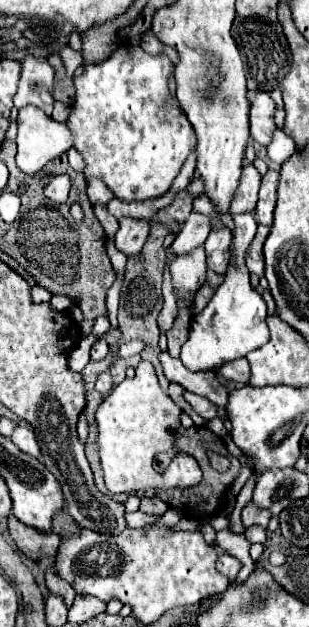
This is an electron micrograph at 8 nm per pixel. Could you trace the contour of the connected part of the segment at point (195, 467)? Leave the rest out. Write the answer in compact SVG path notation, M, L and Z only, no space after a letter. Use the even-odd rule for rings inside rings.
M141 361L137 365L137 373L133 379L123 379L117 387L113 387L113 391L109 393L109 397L99 405L97 413L95 413L95 429L97 429L97 451L99 451L99 463L101 469L105 473L105 483L107 489L115 494L133 493L133 491L141 491L141 489L169 489L169 487L191 487L191 485L199 485L201 483L201 467L197 463L195 457L177 451L173 455L171 465L163 471L157 473L153 469L153 457L157 453L167 453L171 449L175 449L177 445L177 429L181 425L179 421L181 409L173 403L173 399L169 395L165 395L159 387L159 381L155 377L155 369L149 361Z

